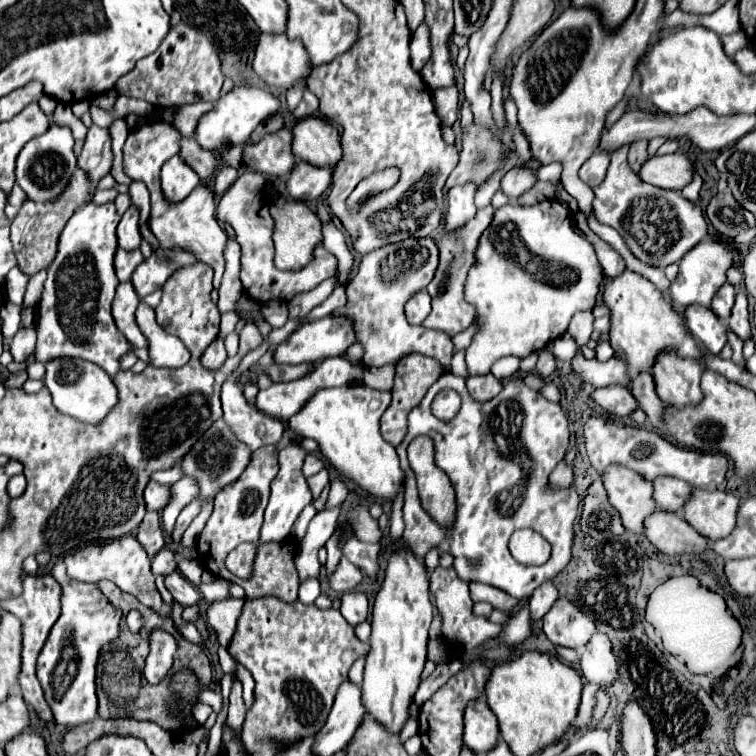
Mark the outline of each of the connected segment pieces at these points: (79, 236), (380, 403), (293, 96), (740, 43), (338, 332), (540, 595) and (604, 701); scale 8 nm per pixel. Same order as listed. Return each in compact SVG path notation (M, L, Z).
M89 202L81 206L65 226L65 232L61 232L61 244L57 258L47 268L47 280L43 298L39 302L39 318L37 318L37 348L35 348L35 362L49 362L53 358L81 358L89 360L97 366L101 366L111 378L121 370L119 360L127 352L131 352L131 342L117 330L113 316L111 316L111 302L115 296L115 288L119 284L115 272L113 272L113 256L117 250L117 236L115 228L119 224L121 216L115 210L115 202L107 204L95 204Z
M347 384L339 388L319 388L305 406L293 414L287 428L301 438L319 442L323 458L343 476L351 478L365 492L391 500L403 484L399 458L395 448L383 440L379 420L391 404L391 392L375 390L365 384Z
M291 88L287 92L287 108L285 108L285 112L293 112L297 108L297 104L301 102L301 98L303 98L303 88Z
M741 30L735 32L735 34L729 34L729 36L721 36L721 42L723 42L723 48L725 48L727 56L733 56L735 52L739 52L739 50L749 46L749 40Z
M317 318L307 320L301 324L289 338L285 338L281 344L273 350L273 362L275 364L301 364L301 362L323 362L325 358L341 356L351 344L355 342L355 332L351 324L345 318Z
M545 582L541 584L529 598L529 606L531 606L531 618L533 620L541 620L543 614L555 604L555 600L559 598L557 588L553 586L553 582Z
M599 692L599 694L597 694L597 708L595 708L593 720L589 722L589 726L587 726L587 728L595 728L595 726L597 726L597 722L601 720L601 716L607 712L607 708L609 708L609 696L607 696L605 692Z

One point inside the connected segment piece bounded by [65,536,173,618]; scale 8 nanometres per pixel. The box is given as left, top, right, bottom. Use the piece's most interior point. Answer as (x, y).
(123, 561)

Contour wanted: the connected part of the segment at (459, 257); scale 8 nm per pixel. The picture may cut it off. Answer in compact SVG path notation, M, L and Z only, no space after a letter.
M493 206L479 208L477 214L469 222L465 222L461 228L451 230L451 232L443 232L441 236L437 236L435 242L439 246L439 266L437 266L437 272L431 280L431 284L429 284L429 296L433 300L433 310L431 310L429 318L425 320L427 328L441 330L449 336L455 336L455 334L463 332L473 322L473 318L477 316L475 306L465 300L463 288L465 288L467 272L475 264L475 250L477 250L479 238L483 234L483 230L491 224L493 212L495 212Z

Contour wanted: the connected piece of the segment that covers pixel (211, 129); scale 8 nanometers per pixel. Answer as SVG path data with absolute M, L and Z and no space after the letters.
M235 86L231 92L227 92L223 98L219 98L207 114L203 114L195 128L195 138L203 150L211 152L225 152L233 144L245 144L251 136L251 132L269 116L273 116L279 110L279 100L269 94L267 90L255 88L255 86Z

